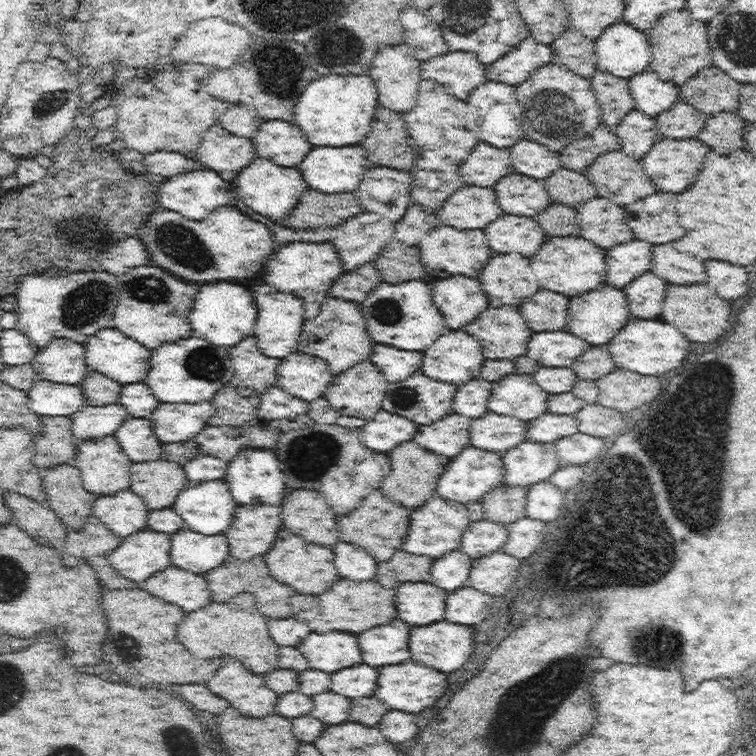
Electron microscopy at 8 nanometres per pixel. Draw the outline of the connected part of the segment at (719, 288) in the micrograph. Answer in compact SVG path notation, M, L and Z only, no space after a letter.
M714 260L714 262L708 262L706 272L708 272L708 284L724 300L738 300L750 290L748 272L742 266Z

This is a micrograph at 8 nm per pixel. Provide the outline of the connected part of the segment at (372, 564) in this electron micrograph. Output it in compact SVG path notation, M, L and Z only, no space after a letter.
M342 542L334 548L334 552L336 552L336 562L334 564L336 564L338 574L342 578L360 580L360 582L368 582L368 580L376 578L378 564L366 550Z

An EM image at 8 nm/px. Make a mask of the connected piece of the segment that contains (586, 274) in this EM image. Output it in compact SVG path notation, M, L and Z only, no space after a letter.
M581 236L550 237L542 252L532 258L532 268L544 290L552 290L569 298L582 296L596 290L600 284L606 283L608 275L606 250L599 248Z

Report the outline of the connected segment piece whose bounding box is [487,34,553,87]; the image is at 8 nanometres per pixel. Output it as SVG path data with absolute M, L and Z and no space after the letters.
M529 34L508 56L487 67L487 78L492 82L517 87L526 82L538 68L552 62L550 46L538 44Z

